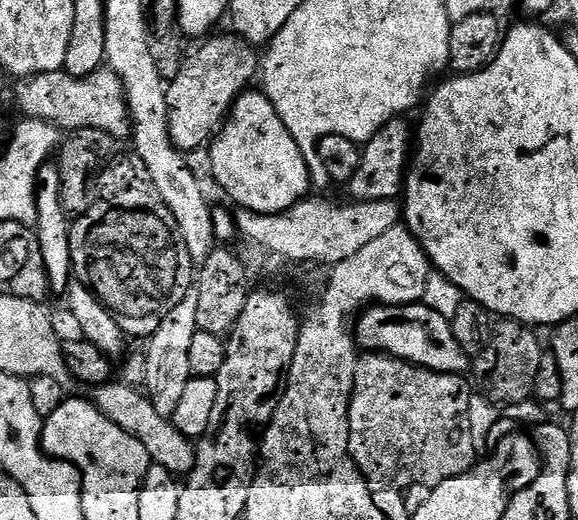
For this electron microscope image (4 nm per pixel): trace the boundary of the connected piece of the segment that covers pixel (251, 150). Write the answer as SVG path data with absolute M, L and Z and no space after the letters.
M249 90L232 104L232 110L227 120L217 131L211 141L212 148L212 176L216 184L224 192L232 195L232 200L240 208L248 208L258 214L270 214L274 216L279 212L285 212L300 203L309 195L308 187L314 184L312 175L308 173L308 163L294 142L290 130L286 130L286 122L274 110L270 98L260 90Z

